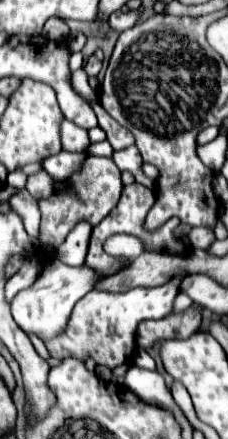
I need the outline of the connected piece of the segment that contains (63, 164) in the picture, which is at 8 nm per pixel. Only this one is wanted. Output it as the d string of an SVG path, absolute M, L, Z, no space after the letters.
M61 151L57 155L51 155L49 159L43 161L43 169L55 179L55 181L69 181L75 173L81 171L81 165L85 163L87 155L85 153L69 153Z

